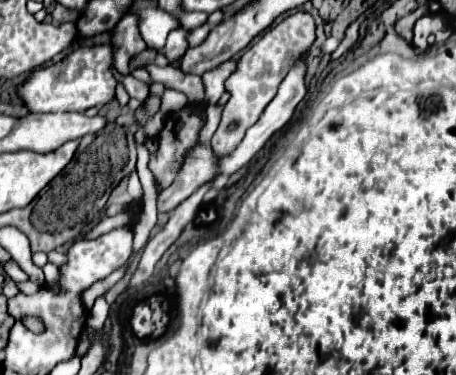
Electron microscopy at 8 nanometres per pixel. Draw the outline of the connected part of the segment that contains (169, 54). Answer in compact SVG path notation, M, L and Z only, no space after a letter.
M178 28L174 32L170 32L168 36L168 42L166 46L160 50L166 58L170 58L170 62L178 62L184 52L188 50L188 44L186 44L186 30L184 28Z

